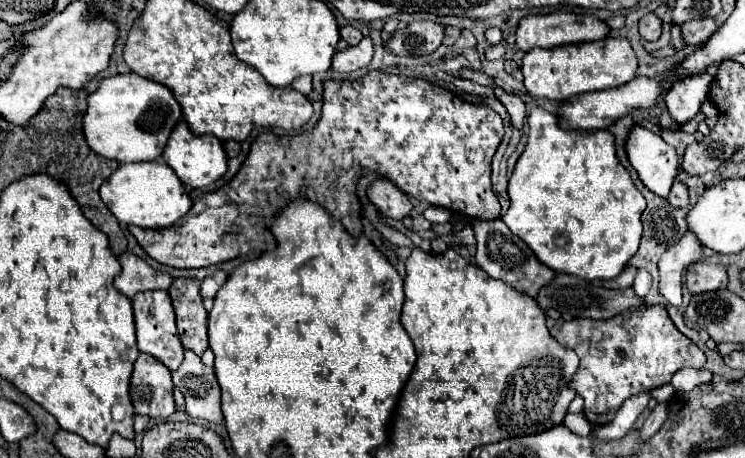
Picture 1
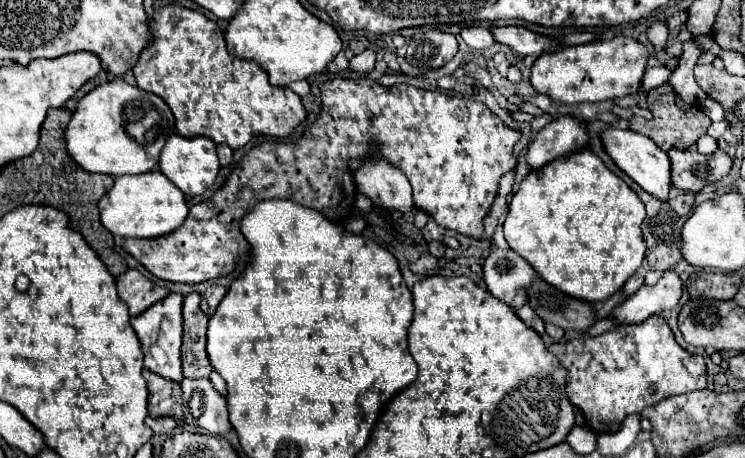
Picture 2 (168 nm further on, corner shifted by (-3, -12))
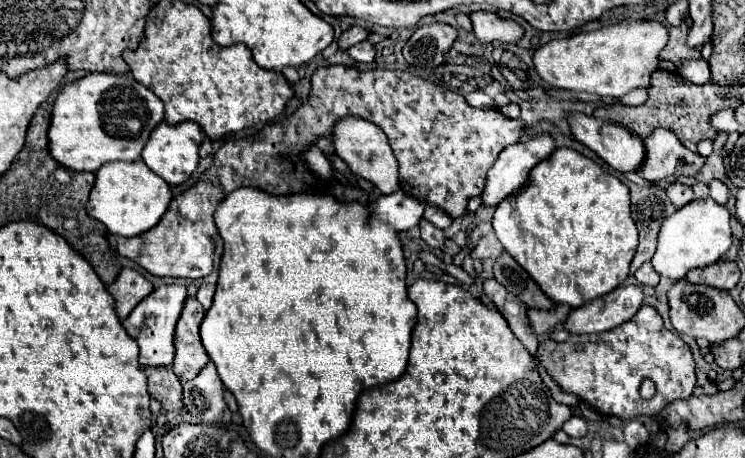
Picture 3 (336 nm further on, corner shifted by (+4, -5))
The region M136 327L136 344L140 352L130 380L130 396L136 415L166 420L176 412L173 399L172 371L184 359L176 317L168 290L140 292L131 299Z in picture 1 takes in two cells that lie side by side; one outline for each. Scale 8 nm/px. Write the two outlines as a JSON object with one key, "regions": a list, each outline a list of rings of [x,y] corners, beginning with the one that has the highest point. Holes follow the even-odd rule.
{"regions":[[[[168,290],[140,292],[133,296],[131,303],[139,352],[154,356],[169,371],[175,371],[184,359],[184,349],[178,336],[176,317]]],[[[140,353],[130,380],[136,415],[166,420],[176,412],[172,371],[150,354]]]]}

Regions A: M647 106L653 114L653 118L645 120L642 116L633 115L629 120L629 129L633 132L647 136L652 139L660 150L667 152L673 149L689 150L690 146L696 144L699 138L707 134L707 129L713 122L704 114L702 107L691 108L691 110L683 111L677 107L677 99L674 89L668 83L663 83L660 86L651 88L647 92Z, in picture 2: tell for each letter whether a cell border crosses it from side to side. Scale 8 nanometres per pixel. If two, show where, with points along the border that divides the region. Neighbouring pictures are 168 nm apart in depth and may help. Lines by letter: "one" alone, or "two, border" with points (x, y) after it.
A: one

